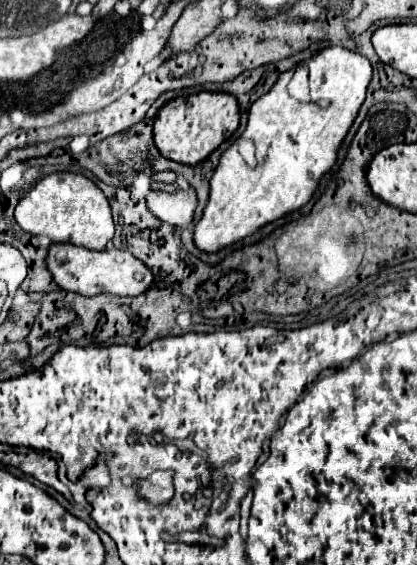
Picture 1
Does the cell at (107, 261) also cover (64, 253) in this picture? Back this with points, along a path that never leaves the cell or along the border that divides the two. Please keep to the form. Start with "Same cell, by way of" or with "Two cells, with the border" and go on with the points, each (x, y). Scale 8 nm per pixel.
Same cell, by way of (64, 249)

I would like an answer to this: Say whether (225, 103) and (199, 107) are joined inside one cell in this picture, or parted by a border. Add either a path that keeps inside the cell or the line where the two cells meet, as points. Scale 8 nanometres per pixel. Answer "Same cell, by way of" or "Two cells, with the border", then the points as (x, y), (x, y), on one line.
Same cell, by way of (212, 107)

